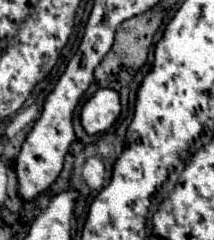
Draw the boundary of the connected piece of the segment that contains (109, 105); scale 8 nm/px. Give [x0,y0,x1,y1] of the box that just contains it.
[80,88,120,136]

